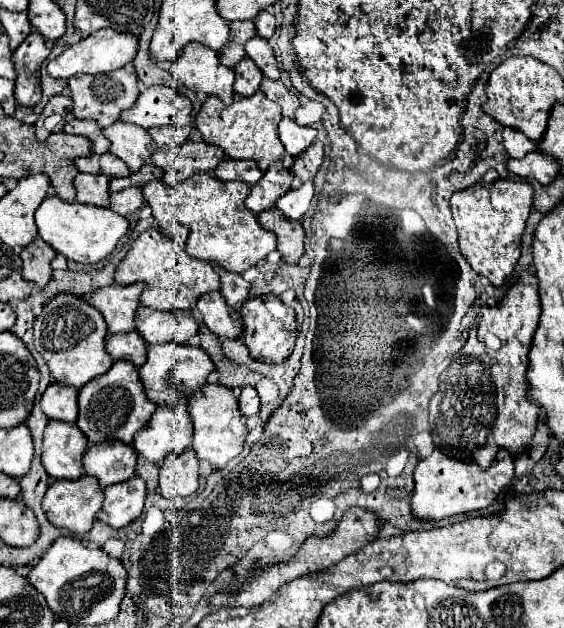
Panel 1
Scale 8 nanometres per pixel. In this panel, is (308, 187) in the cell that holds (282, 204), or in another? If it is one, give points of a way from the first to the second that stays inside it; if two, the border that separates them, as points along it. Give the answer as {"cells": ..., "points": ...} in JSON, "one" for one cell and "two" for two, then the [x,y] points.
{"cells":"one","points":[[295,194]]}

